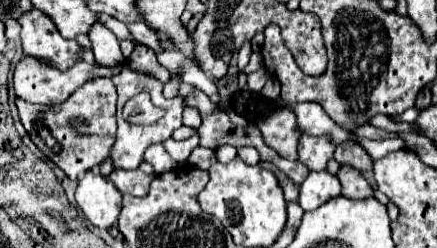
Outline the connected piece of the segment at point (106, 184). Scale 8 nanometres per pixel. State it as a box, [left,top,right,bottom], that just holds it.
[75,169,121,229]

